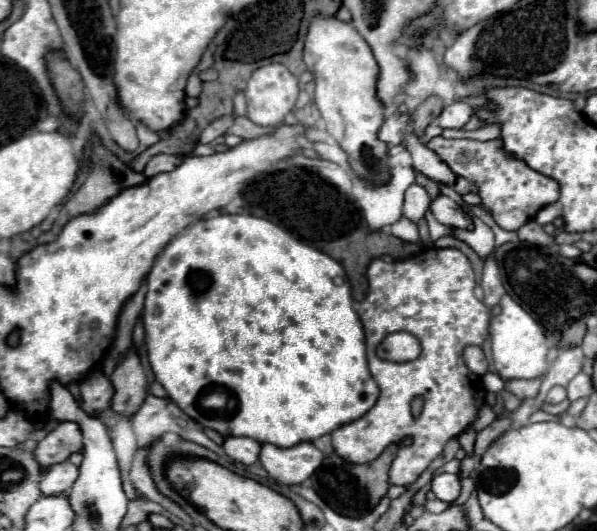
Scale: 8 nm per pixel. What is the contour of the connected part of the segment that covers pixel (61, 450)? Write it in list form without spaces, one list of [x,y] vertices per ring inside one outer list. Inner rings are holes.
[[[60,422],[56,430],[46,434],[46,438],[38,442],[34,456],[42,468],[48,468],[50,464],[62,462],[70,454],[80,452],[80,450],[82,450],[80,428],[74,422]]]

